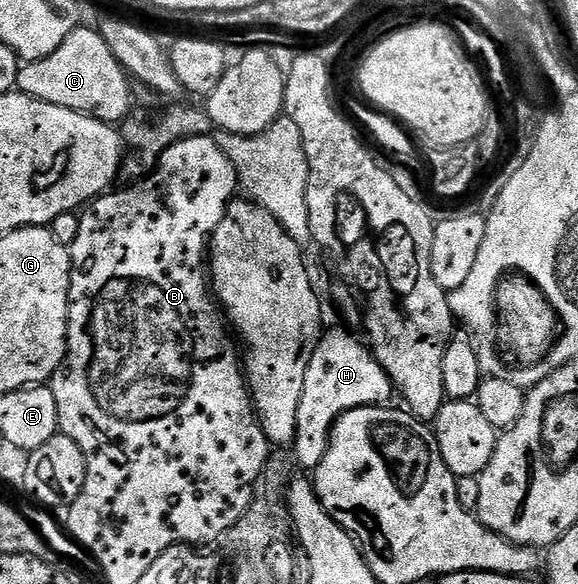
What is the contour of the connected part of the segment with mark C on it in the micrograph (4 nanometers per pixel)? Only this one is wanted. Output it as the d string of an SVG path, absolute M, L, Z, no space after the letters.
M86 28L69 32L69 36L65 36L65 40L61 44L61 48L57 48L57 52L53 52L36 62L20 65L17 83L18 89L22 93L33 96L37 100L57 104L61 108L79 110L82 114L89 114L92 118L100 118L102 122L112 124L122 123L133 109L130 85L132 86L132 83L129 81L127 71L119 63L117 56L113 56L113 52L109 48L109 44L103 39L102 33L98 29L86 30Z

